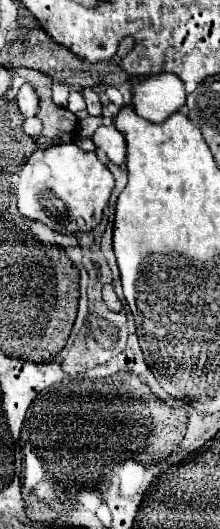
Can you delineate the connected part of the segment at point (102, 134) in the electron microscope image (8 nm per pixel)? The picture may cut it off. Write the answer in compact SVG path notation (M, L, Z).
M107 125L97 127L97 131L93 135L93 143L97 145L97 149L105 151L107 157L113 163L117 163L117 165L125 163L125 151L127 151L127 147L125 147L125 139L117 131L117 127L113 127L113 125L109 125L109 127Z

